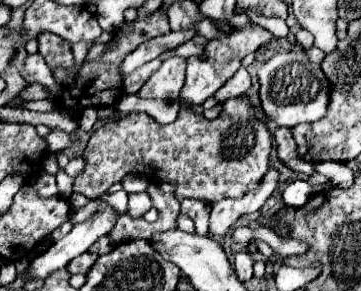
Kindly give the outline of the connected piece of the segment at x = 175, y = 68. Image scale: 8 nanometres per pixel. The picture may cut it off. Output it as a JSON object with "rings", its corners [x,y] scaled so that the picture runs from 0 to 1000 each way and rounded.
{"rings":[[[479,192],[457,206],[452,234],[440,234],[402,296],[380,316],[385,337],[446,337],[446,344],[496,344],[501,302],[512,289],[512,199]]]}

